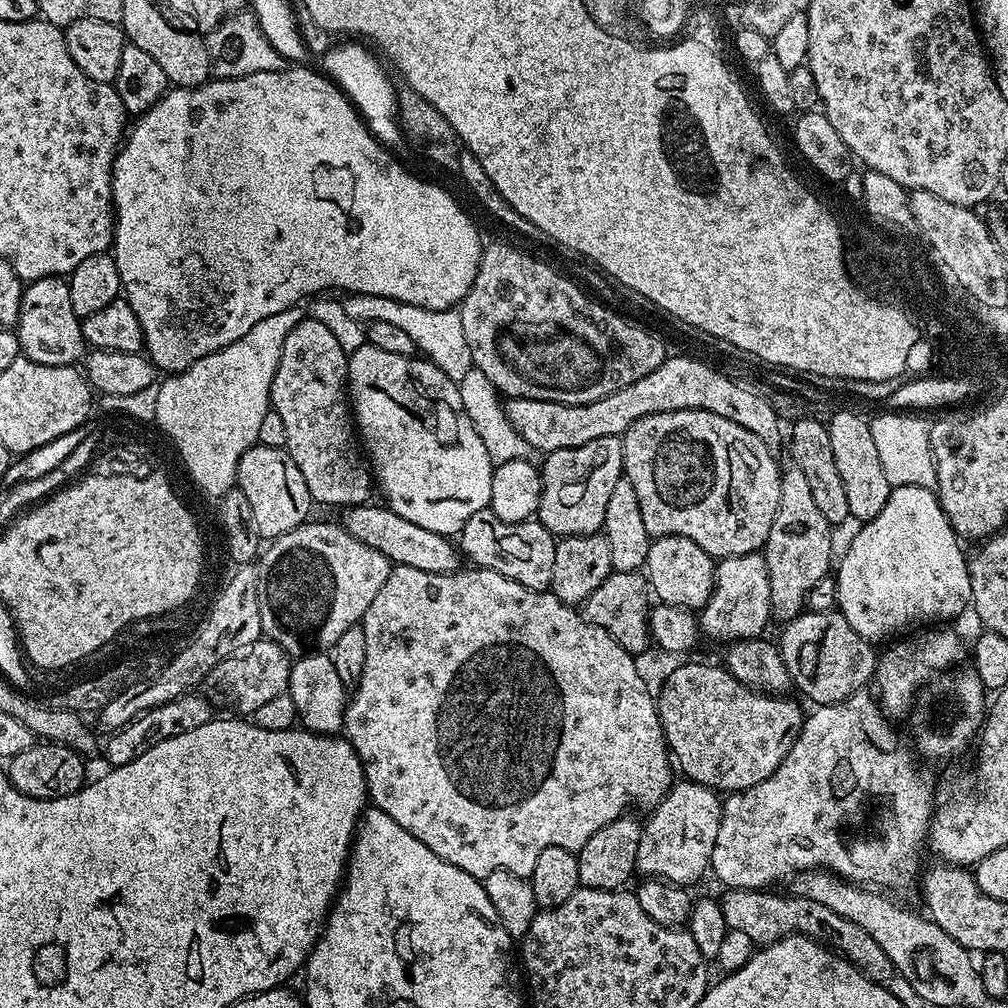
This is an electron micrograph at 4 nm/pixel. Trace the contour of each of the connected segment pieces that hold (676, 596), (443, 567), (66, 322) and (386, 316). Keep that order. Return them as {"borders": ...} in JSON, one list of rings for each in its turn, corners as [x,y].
{"borders":[[[[657,536],[648,545],[646,579],[659,603],[700,610],[712,597],[712,590],[716,586],[714,560],[706,554],[706,550],[702,550],[702,546],[698,546],[698,542],[690,538]]],[[[372,503],[354,504],[343,509],[342,526],[350,535],[358,538],[358,542],[378,550],[378,554],[382,554],[393,565],[414,566],[414,570],[426,570],[432,574],[446,574],[461,567],[461,553],[449,537],[409,522],[402,518],[402,514],[394,514],[394,510],[383,503]]],[[[47,276],[44,280],[33,280],[23,289],[20,298],[20,318],[15,325],[16,337],[20,340],[20,351],[34,362],[50,366],[72,366],[86,352],[81,317],[74,314],[70,306],[70,290],[67,279]]],[[[365,296],[359,302],[361,312],[358,312],[358,316],[361,321],[382,320],[398,326],[398,330],[406,330],[406,334],[410,334],[410,338],[415,341],[417,349],[452,380],[459,382],[474,366],[470,342],[467,341],[459,311],[450,308],[430,310],[422,306],[403,304],[385,296]]]]}

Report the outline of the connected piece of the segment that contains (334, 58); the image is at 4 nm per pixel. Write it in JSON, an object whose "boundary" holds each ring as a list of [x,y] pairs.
{"boundary":[[[348,43],[352,44],[330,49],[322,58],[321,69],[339,84],[345,95],[356,105],[377,140],[393,153],[401,154],[408,147],[408,142],[399,124],[399,99],[395,83],[392,84],[377,58],[364,48],[366,46],[363,43]]]}

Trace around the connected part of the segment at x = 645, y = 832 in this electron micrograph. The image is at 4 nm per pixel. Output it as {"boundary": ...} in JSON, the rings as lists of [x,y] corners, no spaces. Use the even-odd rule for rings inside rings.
{"boundary":[[[684,778],[673,783],[672,789],[664,795],[664,801],[651,809],[652,816],[642,824],[640,841],[638,842],[638,854],[636,855],[636,872],[648,878],[667,880],[670,884],[692,886],[703,872],[709,871],[714,854],[714,842],[718,842],[718,826],[722,811],[722,800],[713,789],[705,784],[694,784]]]}

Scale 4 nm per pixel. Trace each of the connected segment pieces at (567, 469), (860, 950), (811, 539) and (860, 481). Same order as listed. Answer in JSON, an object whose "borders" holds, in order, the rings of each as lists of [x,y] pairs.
{"borders":[[[[607,436],[594,438],[594,442],[586,442],[586,446],[574,446],[566,450],[554,450],[543,457],[542,479],[544,485],[540,491],[538,519],[541,526],[553,537],[585,536],[591,532],[600,532],[606,518],[606,505],[610,502],[610,494],[614,486],[621,480],[624,471],[624,442],[621,437]]],[[[734,888],[719,897],[720,909],[726,918],[729,929],[740,930],[752,939],[753,945],[772,944],[787,936],[808,936],[816,943],[835,950],[845,956],[855,968],[859,968],[866,978],[875,984],[887,985],[888,979],[894,975],[894,969],[886,950],[862,930],[850,918],[842,918],[842,914],[834,914],[822,902],[814,902],[810,898],[785,894],[779,896],[776,890],[753,890],[750,888]]],[[[789,463],[787,467],[780,473],[778,510],[774,526],[768,535],[768,543],[762,549],[770,574],[772,620],[776,622],[790,621],[805,611],[810,590],[818,586],[823,576],[829,575],[834,564],[833,525],[828,524],[826,517],[819,512],[802,470],[798,470],[798,466],[793,463]]],[[[836,412],[832,420],[827,421],[830,434],[830,446],[834,450],[834,462],[838,466],[838,475],[842,478],[842,486],[846,486],[846,503],[850,506],[850,517],[856,522],[867,522],[878,518],[882,506],[886,506],[886,498],[890,498],[893,487],[886,478],[886,470],[882,470],[882,458],[878,458],[878,446],[874,446],[872,425],[863,420],[856,412]]]]}

